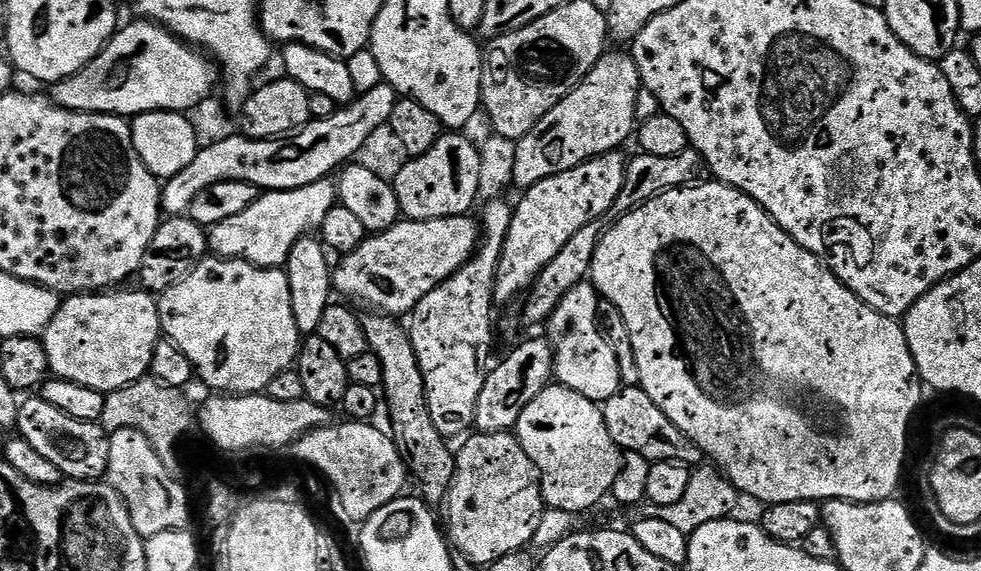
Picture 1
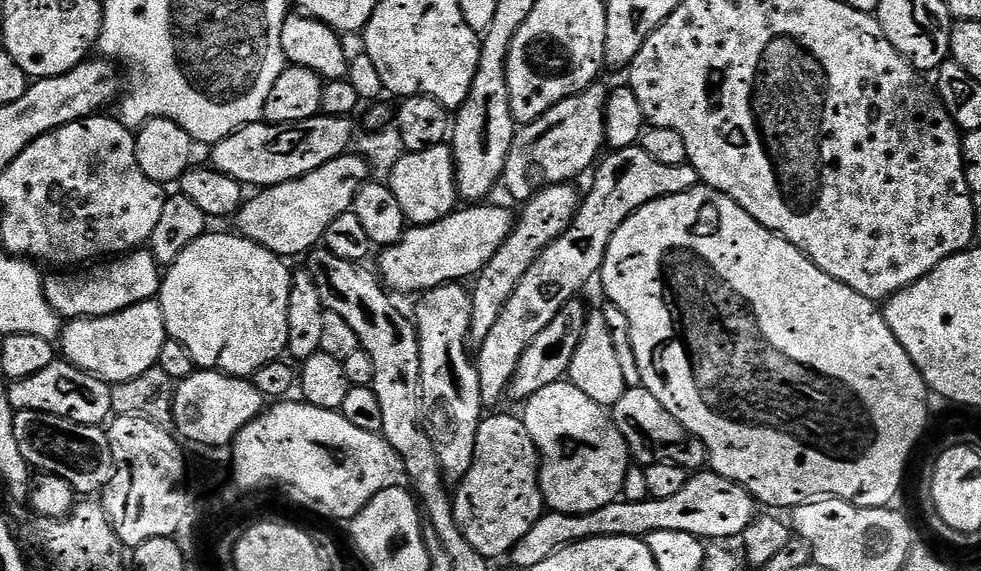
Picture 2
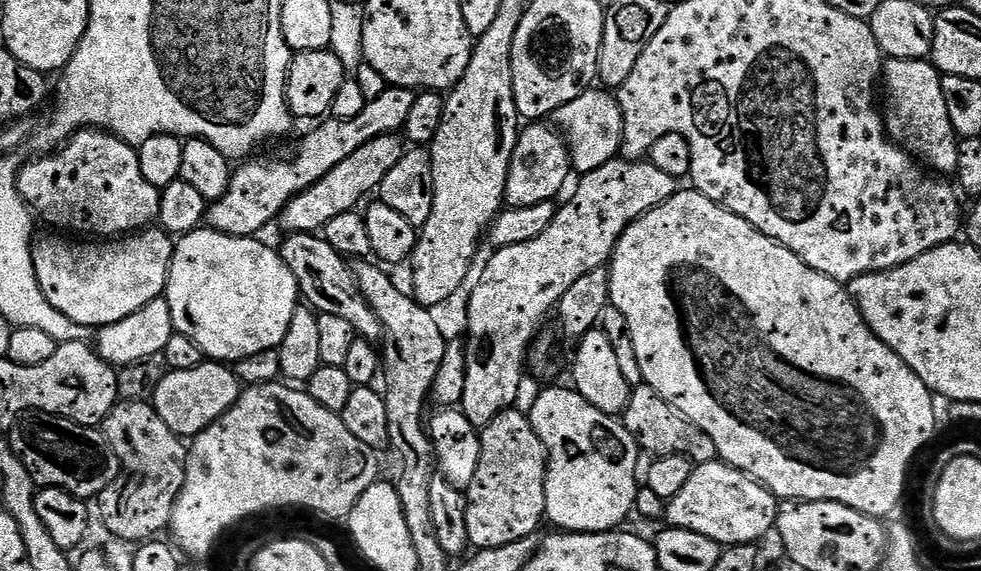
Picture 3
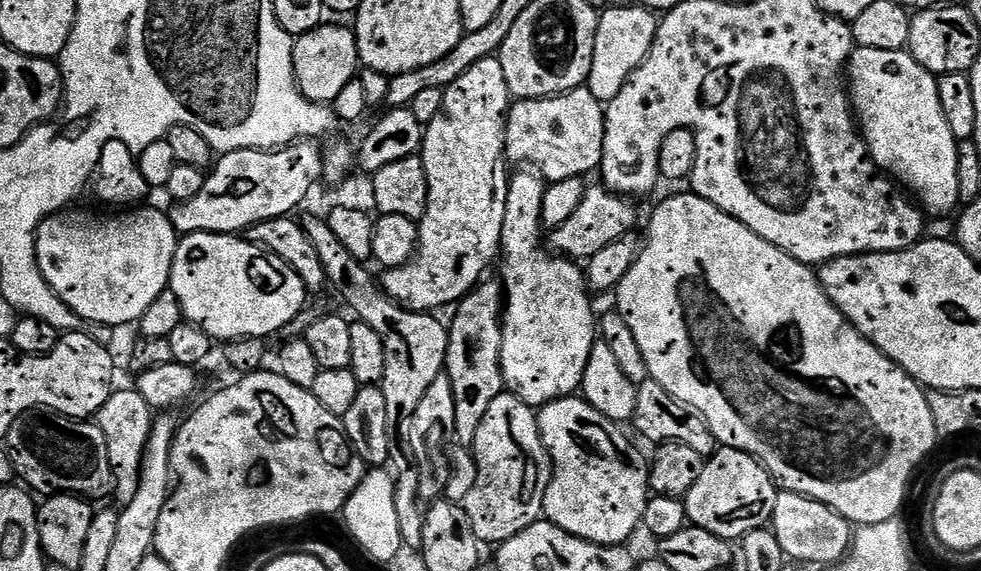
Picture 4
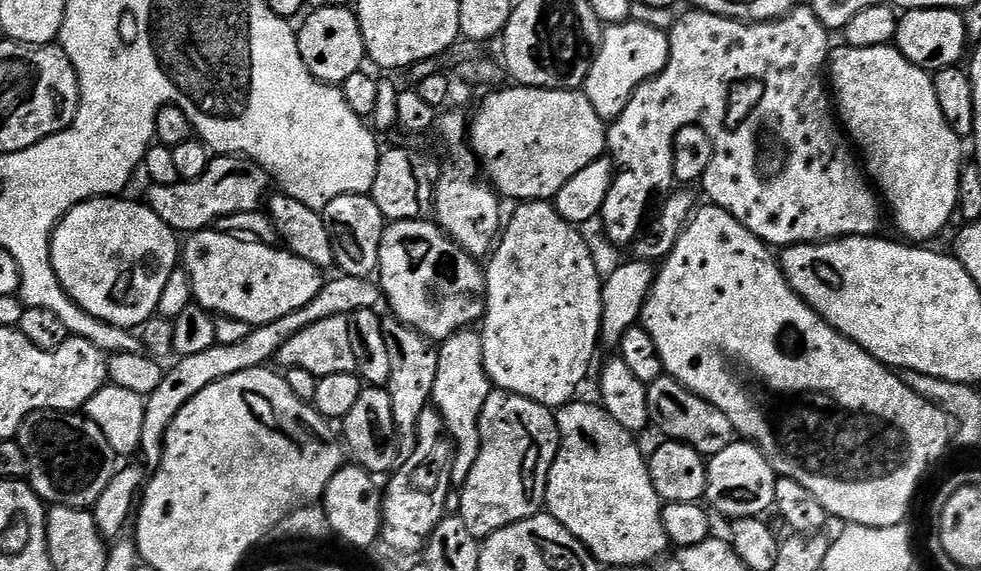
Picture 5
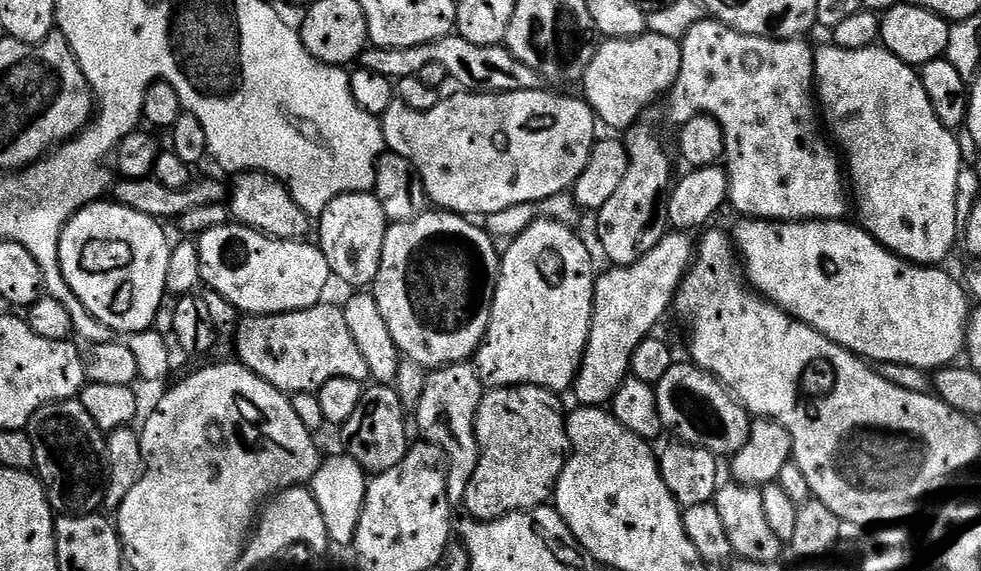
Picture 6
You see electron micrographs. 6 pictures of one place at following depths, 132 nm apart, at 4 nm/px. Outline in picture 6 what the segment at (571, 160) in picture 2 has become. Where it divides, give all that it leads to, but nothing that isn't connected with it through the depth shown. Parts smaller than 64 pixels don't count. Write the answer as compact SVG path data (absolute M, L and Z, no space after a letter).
M541 218L535 220L533 224L526 226L522 234L511 237L508 249L503 249L500 257L500 277L496 279L496 293L492 299L492 309L490 310L490 323L484 335L484 340L476 350L474 357L474 367L480 376L480 383L485 389L494 388L517 388L519 384L533 384L539 388L547 388L548 391L557 394L564 394L564 391L571 389L576 382L576 371L580 368L580 360L584 357L586 342L590 334L592 325L592 303L594 302L594 290L596 289L597 273L592 272L592 256L588 253L588 248L584 245L582 237L576 233L575 227L559 224L556 220Z

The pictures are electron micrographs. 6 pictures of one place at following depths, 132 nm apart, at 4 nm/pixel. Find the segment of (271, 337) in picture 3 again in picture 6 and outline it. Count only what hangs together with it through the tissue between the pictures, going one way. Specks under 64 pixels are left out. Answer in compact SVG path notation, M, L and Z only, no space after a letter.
M229 222L206 230L198 238L200 261L202 262L201 281L212 288L222 298L226 298L240 313L250 316L273 316L279 312L297 312L313 308L325 299L324 291L328 280L333 279L332 267L326 262L322 250L315 243L304 240L273 240L265 232L256 232L244 224Z

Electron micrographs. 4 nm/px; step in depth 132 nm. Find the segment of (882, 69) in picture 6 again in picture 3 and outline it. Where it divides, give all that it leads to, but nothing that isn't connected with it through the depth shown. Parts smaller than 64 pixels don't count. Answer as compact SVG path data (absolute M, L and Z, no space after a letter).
M885 59L882 88L888 91L888 109L885 107L882 115L888 139L895 140L905 152L923 162L933 173L952 174L958 166L960 140L954 126L950 126L946 98L942 98L941 75L941 69L928 60Z

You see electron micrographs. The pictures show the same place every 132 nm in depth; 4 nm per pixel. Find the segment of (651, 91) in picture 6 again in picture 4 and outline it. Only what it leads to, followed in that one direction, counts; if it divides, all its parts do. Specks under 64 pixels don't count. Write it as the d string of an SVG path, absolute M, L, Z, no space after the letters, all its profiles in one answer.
M609 6L599 13L600 21L594 38L594 62L590 66L586 86L602 102L618 98L618 90L626 86L630 74L642 66L656 41L657 13L643 6L617 8Z

